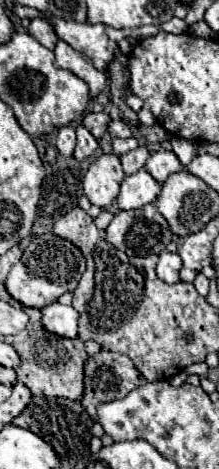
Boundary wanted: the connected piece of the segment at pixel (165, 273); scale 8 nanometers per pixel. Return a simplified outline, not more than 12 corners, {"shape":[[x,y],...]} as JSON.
{"shape":[[179,254],[159,256],[157,276],[167,284],[179,282]]}

